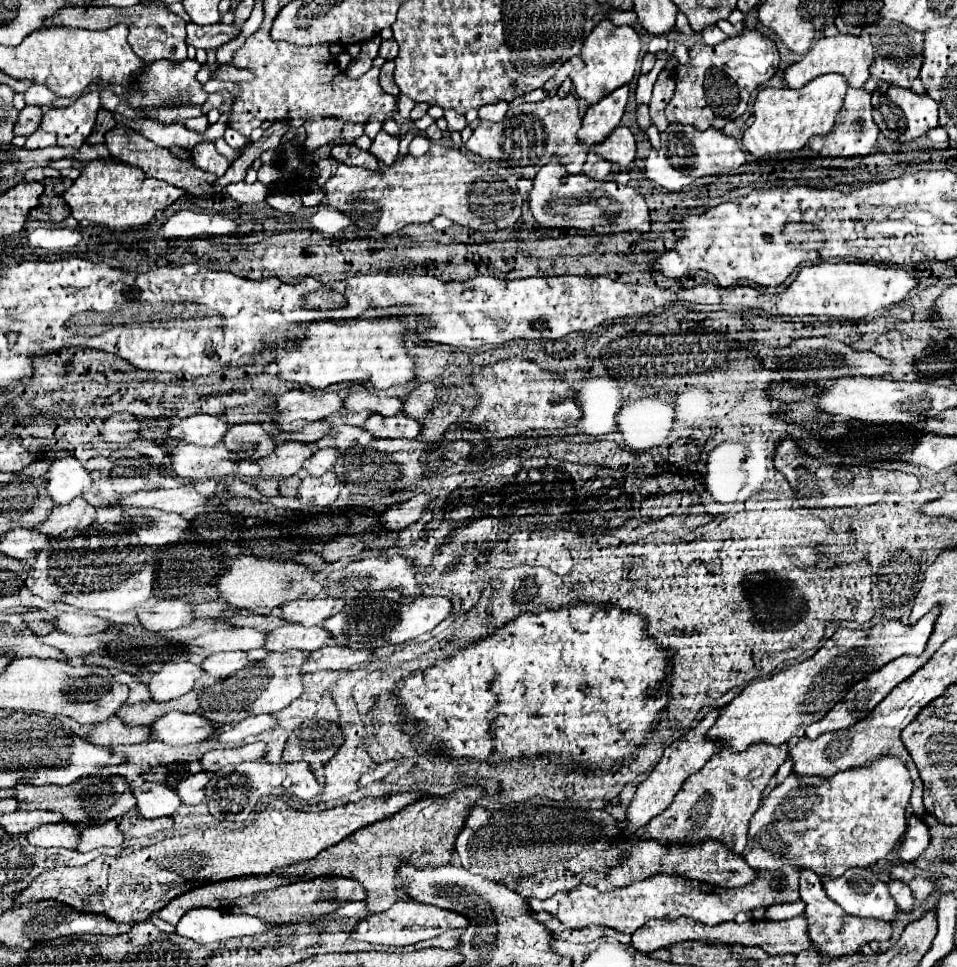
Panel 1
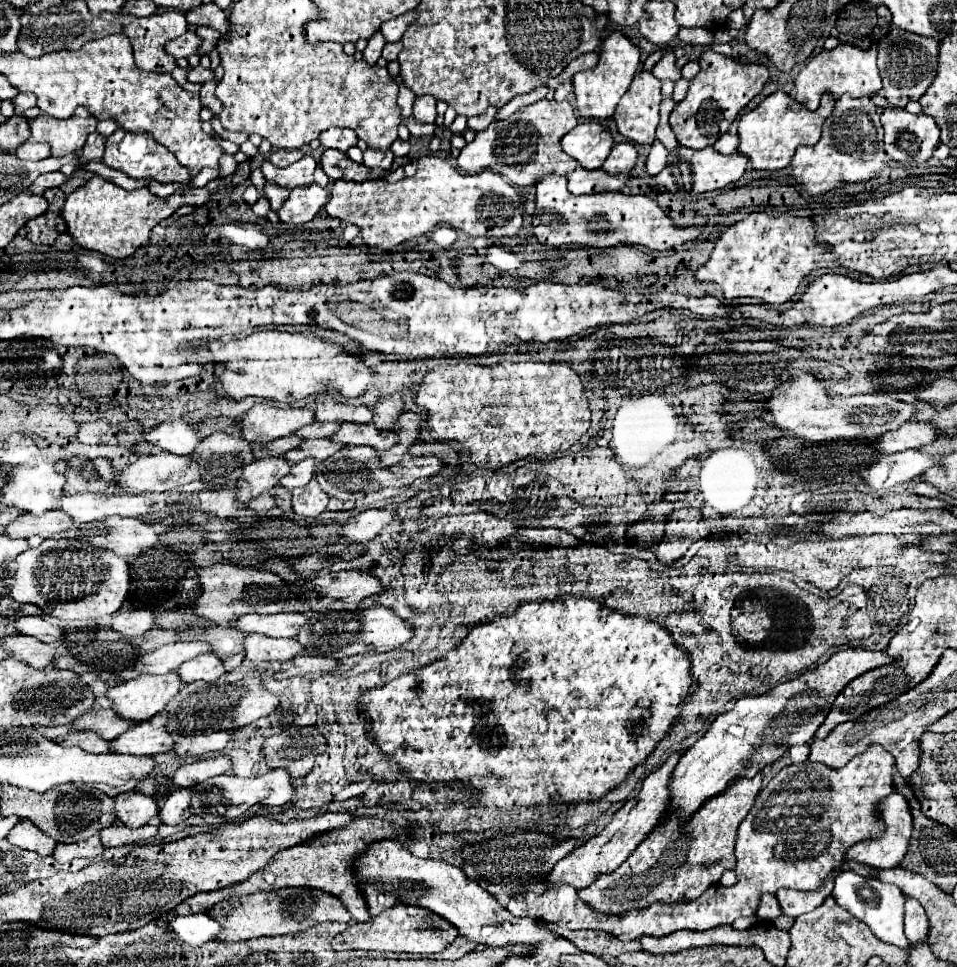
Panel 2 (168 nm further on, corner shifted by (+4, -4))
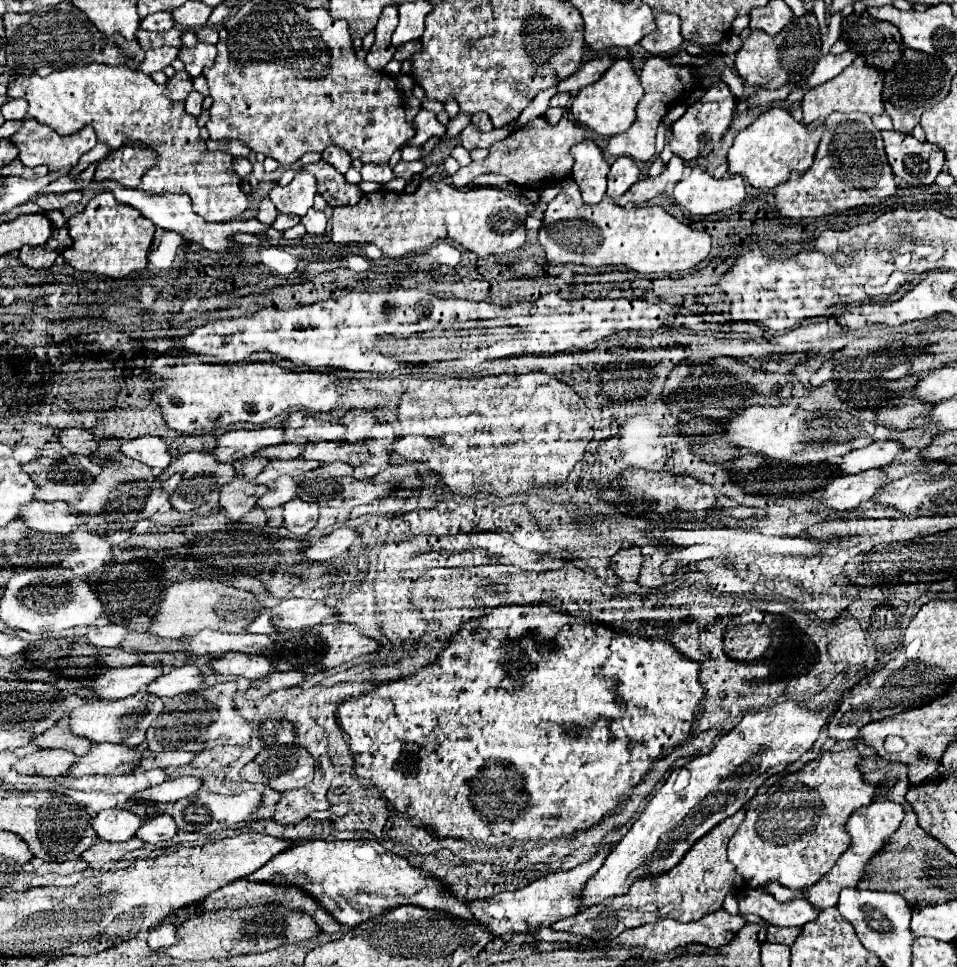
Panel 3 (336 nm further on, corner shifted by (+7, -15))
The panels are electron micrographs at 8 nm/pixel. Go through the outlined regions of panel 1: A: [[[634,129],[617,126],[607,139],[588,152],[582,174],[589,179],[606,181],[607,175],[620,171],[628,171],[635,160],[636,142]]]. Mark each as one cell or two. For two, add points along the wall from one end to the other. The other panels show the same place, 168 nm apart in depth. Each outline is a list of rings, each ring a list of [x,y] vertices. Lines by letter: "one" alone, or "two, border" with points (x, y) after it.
A: two, border (593, 151), (602, 158), (613, 162), (619, 169)

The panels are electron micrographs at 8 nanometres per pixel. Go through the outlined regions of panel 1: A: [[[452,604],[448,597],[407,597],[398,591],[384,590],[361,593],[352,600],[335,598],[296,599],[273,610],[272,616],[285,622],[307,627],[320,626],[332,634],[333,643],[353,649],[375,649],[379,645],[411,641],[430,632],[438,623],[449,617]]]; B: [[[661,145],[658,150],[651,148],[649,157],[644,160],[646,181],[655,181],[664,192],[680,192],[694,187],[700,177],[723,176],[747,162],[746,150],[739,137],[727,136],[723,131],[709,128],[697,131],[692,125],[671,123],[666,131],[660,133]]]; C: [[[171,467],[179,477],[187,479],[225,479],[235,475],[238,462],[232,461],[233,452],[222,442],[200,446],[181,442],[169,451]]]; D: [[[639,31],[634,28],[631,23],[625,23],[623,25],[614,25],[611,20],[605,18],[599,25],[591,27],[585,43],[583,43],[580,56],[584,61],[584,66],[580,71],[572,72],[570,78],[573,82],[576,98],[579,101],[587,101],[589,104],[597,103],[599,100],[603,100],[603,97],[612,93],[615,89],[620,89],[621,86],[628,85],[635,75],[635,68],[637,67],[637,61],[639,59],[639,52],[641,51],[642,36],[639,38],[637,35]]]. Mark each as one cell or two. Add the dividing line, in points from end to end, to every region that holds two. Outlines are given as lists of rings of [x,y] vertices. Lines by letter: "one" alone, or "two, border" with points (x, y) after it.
A: two, border (347, 601), (339, 611), (327, 617), (320, 626)
B: one
C: one
D: one

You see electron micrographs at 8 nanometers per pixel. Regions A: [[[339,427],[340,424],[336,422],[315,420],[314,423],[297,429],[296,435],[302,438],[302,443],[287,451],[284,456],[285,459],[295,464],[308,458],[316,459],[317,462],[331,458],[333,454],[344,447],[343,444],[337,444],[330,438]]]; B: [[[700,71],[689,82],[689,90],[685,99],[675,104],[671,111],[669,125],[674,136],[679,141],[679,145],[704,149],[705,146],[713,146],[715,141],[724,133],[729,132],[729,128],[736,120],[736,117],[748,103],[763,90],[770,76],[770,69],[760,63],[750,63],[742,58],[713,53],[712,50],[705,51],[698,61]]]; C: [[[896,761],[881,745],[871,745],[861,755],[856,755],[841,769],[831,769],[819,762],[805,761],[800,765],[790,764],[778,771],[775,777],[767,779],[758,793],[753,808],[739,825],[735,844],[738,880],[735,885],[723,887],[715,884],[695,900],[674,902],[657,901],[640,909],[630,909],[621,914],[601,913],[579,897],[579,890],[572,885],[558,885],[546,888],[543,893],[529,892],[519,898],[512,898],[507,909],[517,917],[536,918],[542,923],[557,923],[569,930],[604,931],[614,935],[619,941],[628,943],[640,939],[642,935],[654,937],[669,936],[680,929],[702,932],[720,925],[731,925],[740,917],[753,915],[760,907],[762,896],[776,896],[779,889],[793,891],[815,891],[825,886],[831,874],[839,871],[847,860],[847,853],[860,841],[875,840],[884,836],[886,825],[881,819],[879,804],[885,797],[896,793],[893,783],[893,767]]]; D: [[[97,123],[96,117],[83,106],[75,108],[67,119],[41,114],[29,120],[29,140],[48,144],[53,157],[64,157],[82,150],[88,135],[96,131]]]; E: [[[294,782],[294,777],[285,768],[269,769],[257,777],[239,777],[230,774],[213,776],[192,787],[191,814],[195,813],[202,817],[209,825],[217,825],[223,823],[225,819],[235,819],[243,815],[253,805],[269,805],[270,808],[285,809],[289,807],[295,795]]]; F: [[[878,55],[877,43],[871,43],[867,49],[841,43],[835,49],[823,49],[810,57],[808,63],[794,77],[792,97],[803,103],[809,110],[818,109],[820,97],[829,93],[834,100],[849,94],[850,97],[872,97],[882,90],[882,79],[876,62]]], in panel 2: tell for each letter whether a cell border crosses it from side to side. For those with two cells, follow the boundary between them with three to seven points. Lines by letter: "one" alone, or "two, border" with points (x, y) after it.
A: two, border (329, 438), (324, 436), (302, 440)
B: one
C: one
D: one
E: one
F: one

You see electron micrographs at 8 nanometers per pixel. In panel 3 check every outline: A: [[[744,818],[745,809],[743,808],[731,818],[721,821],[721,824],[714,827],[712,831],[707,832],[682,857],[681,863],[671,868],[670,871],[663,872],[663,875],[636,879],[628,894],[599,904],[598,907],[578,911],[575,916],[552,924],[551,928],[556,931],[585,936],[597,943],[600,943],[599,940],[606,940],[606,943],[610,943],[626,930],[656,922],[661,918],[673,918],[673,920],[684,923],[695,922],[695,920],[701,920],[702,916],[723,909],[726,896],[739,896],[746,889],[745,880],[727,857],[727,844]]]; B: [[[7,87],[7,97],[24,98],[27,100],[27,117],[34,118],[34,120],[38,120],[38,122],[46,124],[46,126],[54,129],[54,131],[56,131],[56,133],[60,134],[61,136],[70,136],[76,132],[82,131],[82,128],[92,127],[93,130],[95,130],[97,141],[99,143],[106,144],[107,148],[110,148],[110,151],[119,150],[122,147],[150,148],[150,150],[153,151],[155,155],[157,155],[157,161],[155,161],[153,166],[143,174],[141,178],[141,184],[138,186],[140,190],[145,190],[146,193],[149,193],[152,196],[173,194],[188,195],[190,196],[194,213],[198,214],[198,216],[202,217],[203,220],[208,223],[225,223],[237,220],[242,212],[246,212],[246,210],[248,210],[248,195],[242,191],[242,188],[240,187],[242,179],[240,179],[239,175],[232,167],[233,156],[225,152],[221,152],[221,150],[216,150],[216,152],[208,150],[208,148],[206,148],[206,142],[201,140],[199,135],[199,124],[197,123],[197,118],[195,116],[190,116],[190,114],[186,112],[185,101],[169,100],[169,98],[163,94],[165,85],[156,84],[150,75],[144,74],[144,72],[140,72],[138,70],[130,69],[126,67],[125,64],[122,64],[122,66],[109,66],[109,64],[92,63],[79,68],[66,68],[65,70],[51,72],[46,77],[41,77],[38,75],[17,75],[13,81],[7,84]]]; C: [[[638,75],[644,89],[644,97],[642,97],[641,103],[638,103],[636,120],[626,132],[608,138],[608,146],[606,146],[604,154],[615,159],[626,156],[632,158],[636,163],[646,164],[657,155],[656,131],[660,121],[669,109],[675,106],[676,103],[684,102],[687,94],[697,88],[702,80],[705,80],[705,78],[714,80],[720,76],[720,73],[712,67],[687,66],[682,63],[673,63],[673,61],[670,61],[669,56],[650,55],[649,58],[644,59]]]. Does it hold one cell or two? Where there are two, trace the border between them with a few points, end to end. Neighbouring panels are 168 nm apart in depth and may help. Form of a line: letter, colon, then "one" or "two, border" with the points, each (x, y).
A: one
B: one
C: one

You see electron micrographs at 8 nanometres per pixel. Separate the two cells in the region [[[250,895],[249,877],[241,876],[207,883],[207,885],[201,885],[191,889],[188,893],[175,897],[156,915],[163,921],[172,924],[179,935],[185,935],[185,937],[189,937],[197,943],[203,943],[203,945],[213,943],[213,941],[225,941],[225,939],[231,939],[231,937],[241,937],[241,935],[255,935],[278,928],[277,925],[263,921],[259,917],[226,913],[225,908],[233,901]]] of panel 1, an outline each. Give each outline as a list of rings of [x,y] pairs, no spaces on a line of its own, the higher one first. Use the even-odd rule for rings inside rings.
[[[241,876],[207,883],[175,897],[156,915],[176,927],[181,917],[191,909],[209,907],[225,911],[233,901],[250,895],[249,877]]]
[[[209,907],[189,910],[177,922],[174,930],[197,943],[225,941],[241,935],[255,935],[278,928],[277,925],[251,915],[230,915],[226,911]]]

